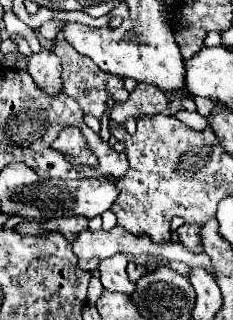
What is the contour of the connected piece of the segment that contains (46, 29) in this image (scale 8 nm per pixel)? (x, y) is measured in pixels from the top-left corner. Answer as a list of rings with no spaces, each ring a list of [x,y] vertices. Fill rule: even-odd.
[[[48,20],[39,28],[39,32],[44,38],[52,40],[56,37],[61,26],[62,22],[58,20]]]

